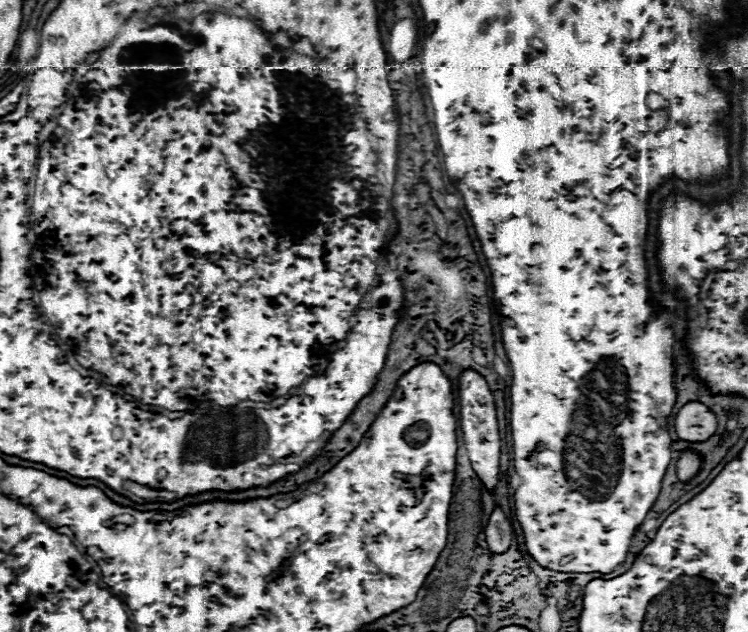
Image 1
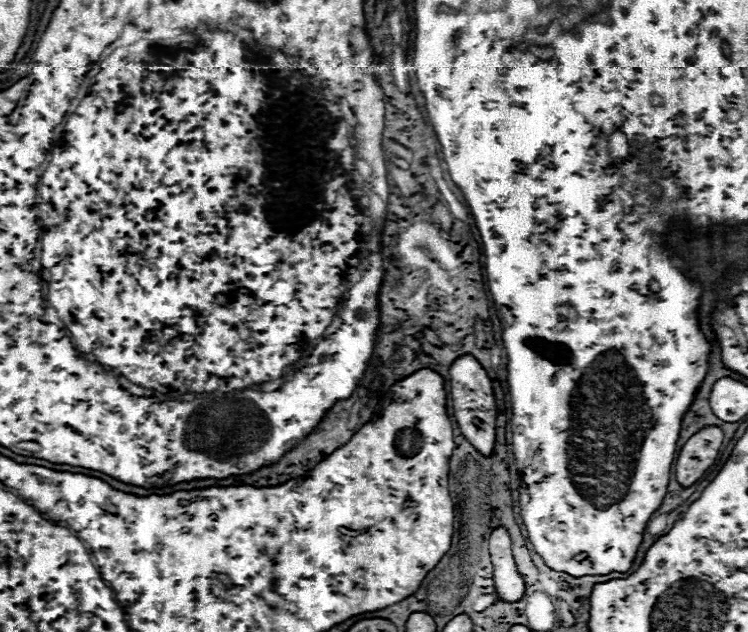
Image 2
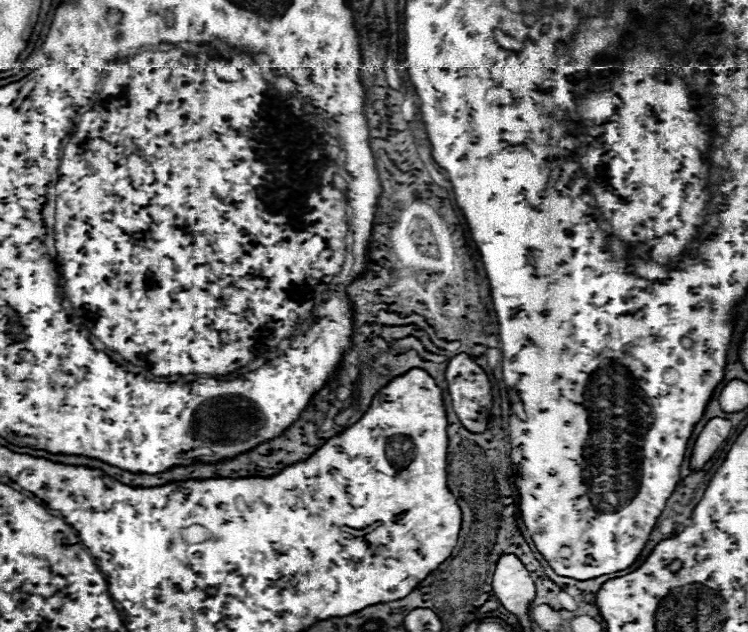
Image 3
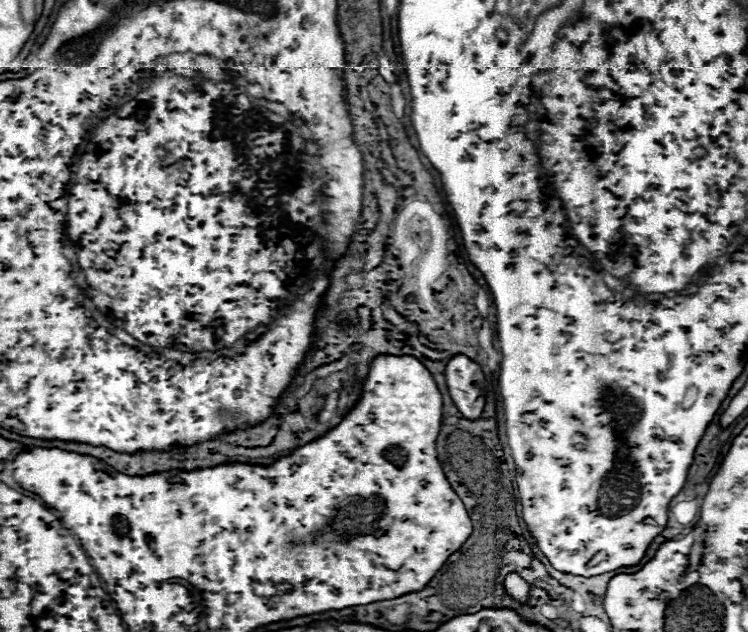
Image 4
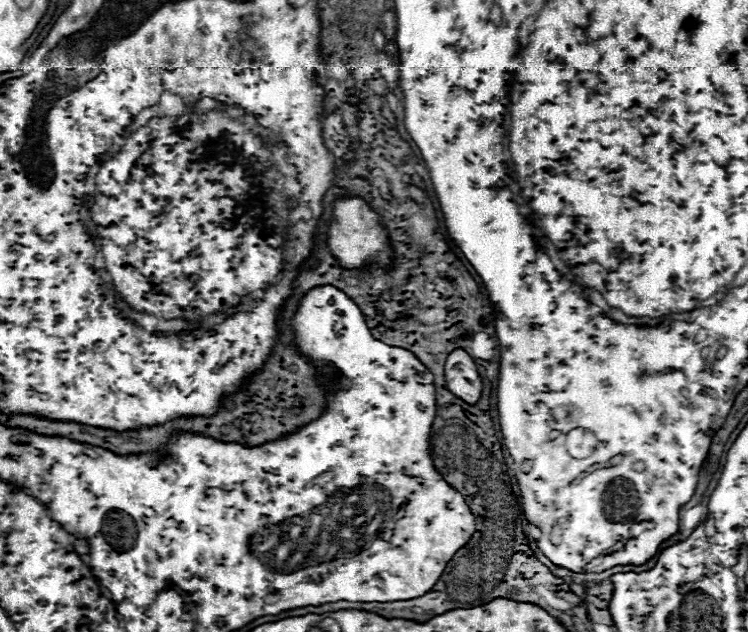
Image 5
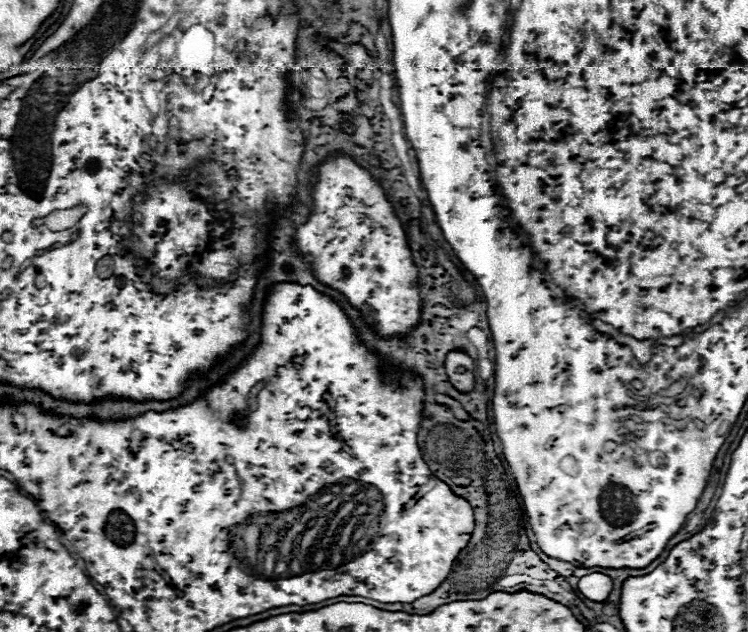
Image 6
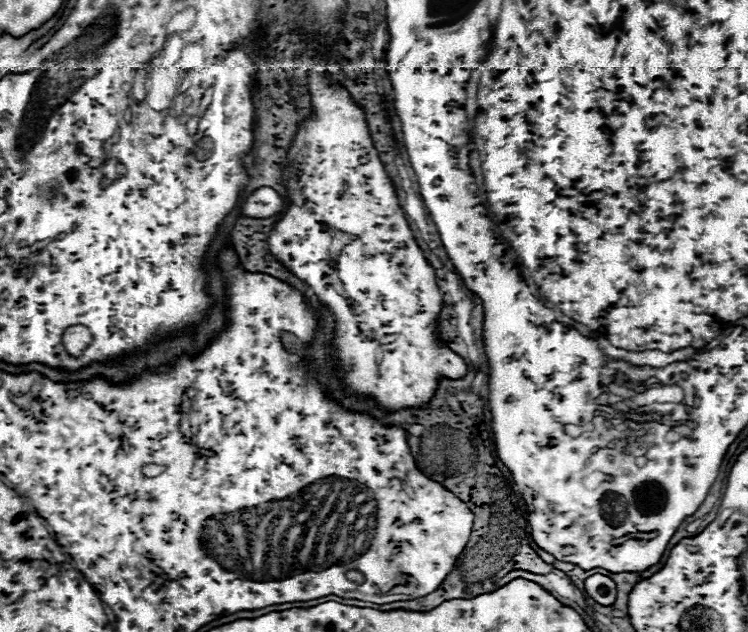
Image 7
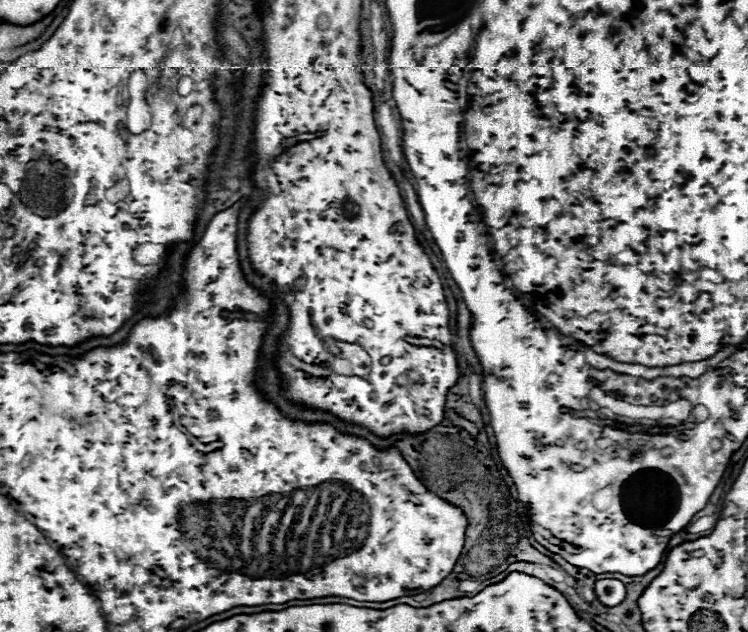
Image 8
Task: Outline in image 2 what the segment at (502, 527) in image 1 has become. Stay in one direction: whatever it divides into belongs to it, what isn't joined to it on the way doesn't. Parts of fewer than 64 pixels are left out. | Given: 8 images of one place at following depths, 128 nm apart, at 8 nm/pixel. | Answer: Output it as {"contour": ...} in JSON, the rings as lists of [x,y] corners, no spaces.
{"contour":[[[496,528],[488,540],[490,544],[490,556],[492,556],[492,566],[494,566],[494,588],[498,592],[498,598],[506,600],[506,602],[518,602],[524,596],[524,580],[514,564],[514,556],[512,556],[512,540],[508,536],[508,532],[504,528]]]}

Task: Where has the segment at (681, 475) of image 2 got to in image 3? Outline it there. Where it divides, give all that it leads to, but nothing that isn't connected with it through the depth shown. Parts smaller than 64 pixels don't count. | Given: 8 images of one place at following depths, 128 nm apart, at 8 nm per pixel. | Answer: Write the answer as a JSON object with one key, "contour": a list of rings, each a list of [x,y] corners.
{"contour":[[[715,417],[706,424],[692,450],[689,462],[691,470],[700,470],[711,459],[718,446],[730,436],[732,427],[731,421],[720,417]]]}

